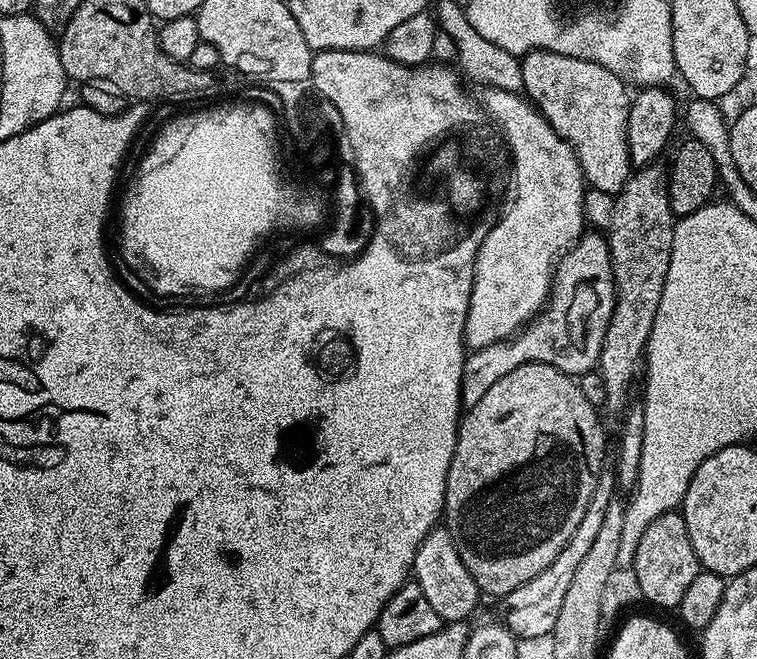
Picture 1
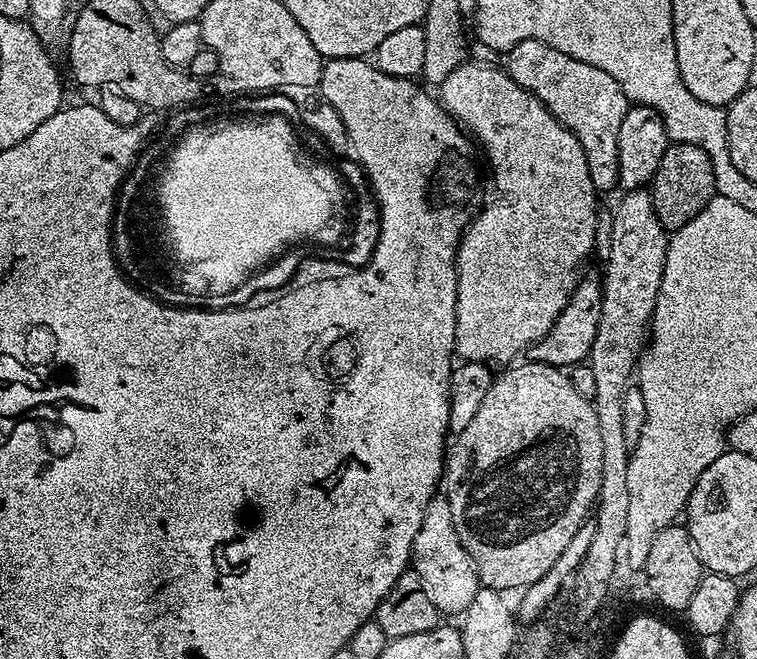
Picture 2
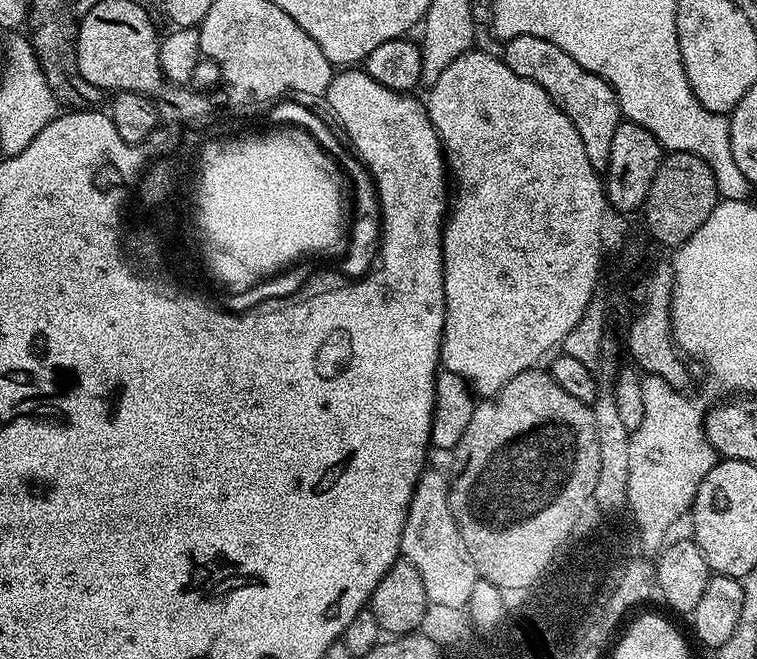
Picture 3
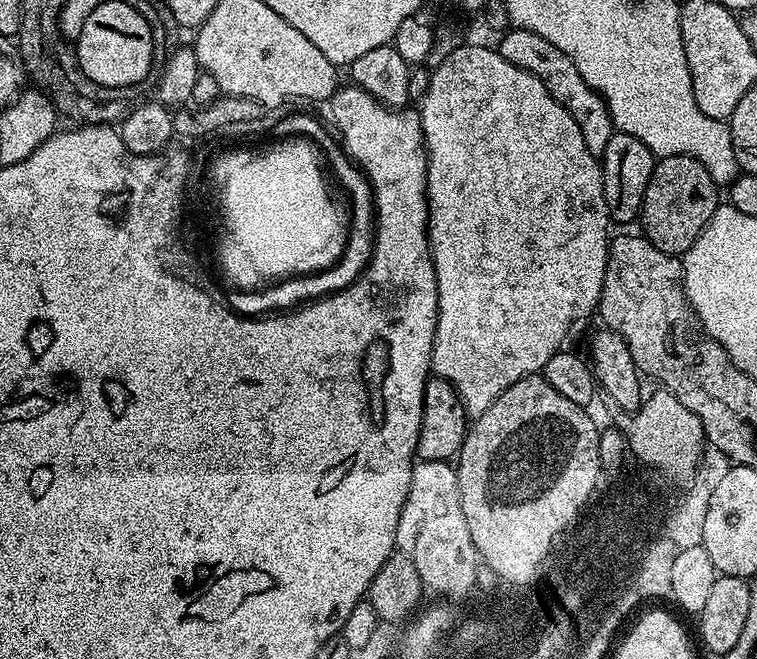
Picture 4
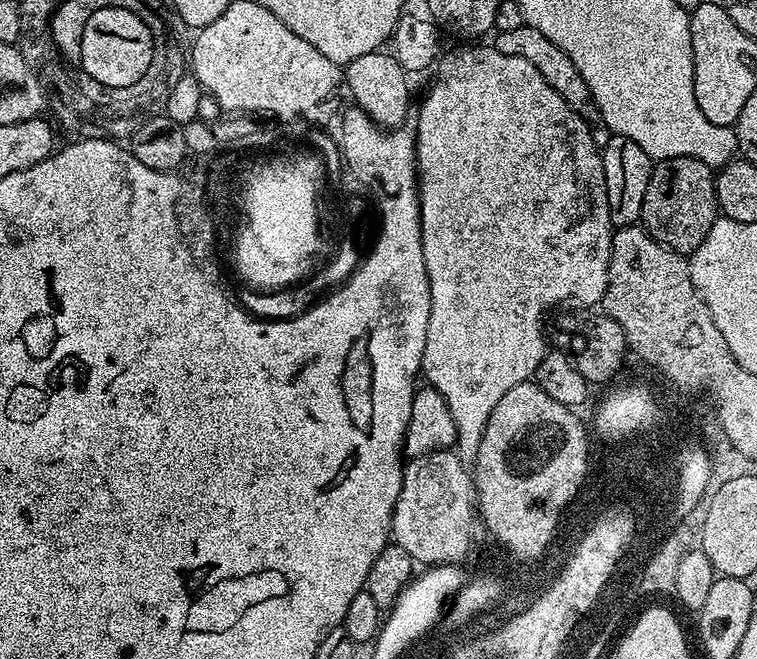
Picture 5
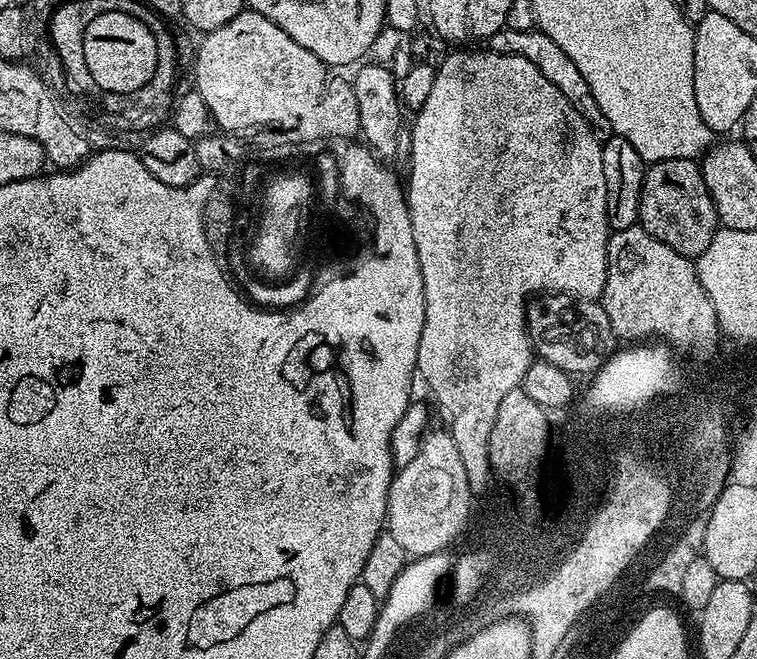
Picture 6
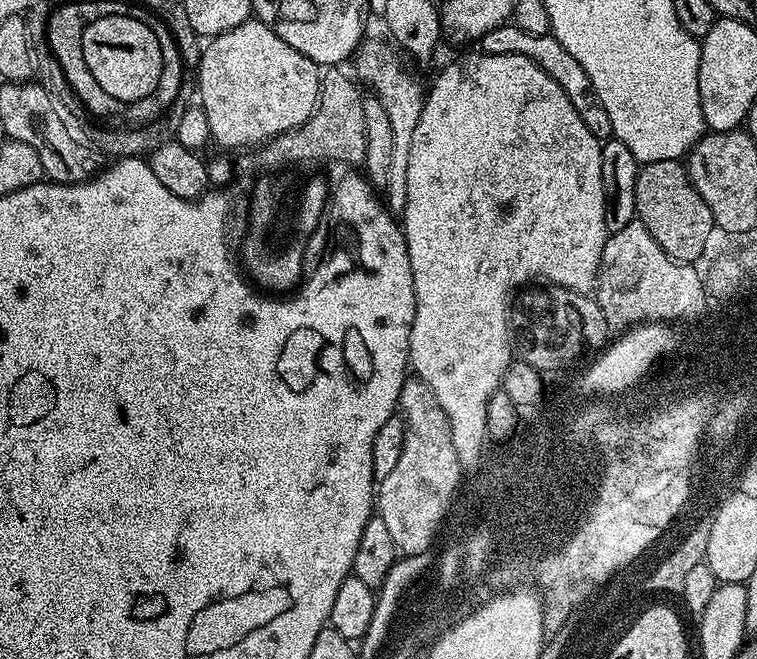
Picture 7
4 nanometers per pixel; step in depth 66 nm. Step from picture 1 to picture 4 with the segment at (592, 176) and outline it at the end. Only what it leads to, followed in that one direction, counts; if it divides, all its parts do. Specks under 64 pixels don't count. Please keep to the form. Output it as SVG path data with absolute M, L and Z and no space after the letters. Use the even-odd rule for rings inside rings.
M513 26L504 33L498 50L502 58L506 58L506 62L514 62L514 66L525 68L544 83L552 97L572 115L574 122L578 122L578 130L582 130L582 138L586 138L590 154L597 158L603 157L606 142L610 142L614 131L612 119L604 99L589 86L582 74L578 74L578 70L574 70L574 62L570 62L570 58L566 58L566 54L562 54L558 46L546 42L546 38Z

